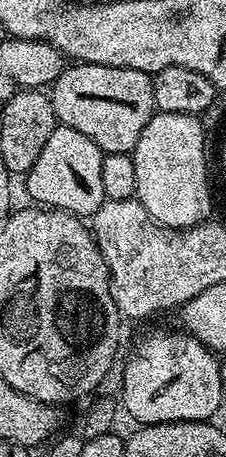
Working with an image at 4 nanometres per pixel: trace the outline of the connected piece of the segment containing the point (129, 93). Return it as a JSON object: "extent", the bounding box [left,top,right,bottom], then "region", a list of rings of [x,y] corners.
{"extent":[51,63,155,153],"region":[[[74,63],[59,74],[59,78],[51,86],[53,109],[61,124],[71,126],[71,130],[79,130],[79,134],[87,134],[91,142],[101,147],[102,153],[132,153],[139,142],[139,134],[143,134],[143,126],[152,118],[155,111],[153,103],[153,78],[150,73],[116,68],[115,66],[99,66],[98,64]]]}

